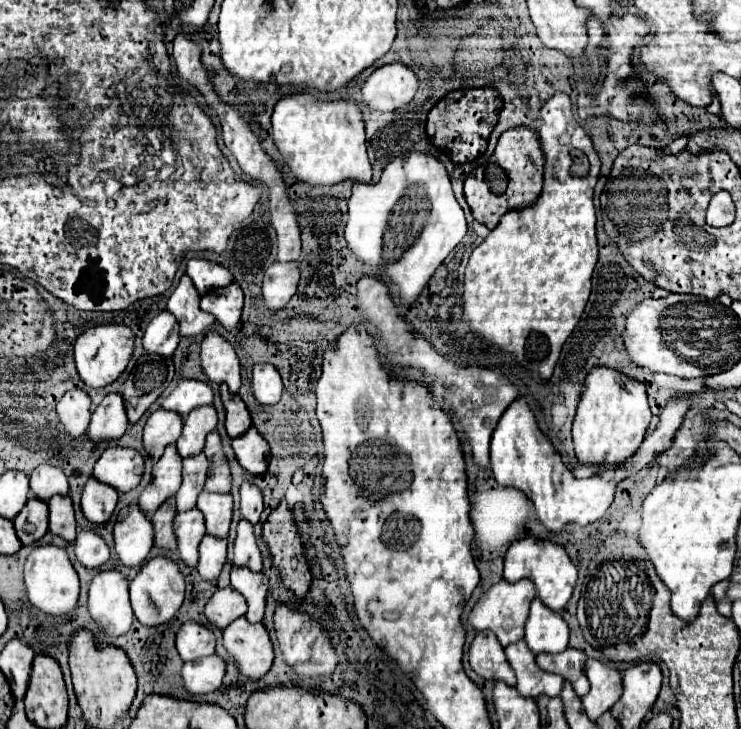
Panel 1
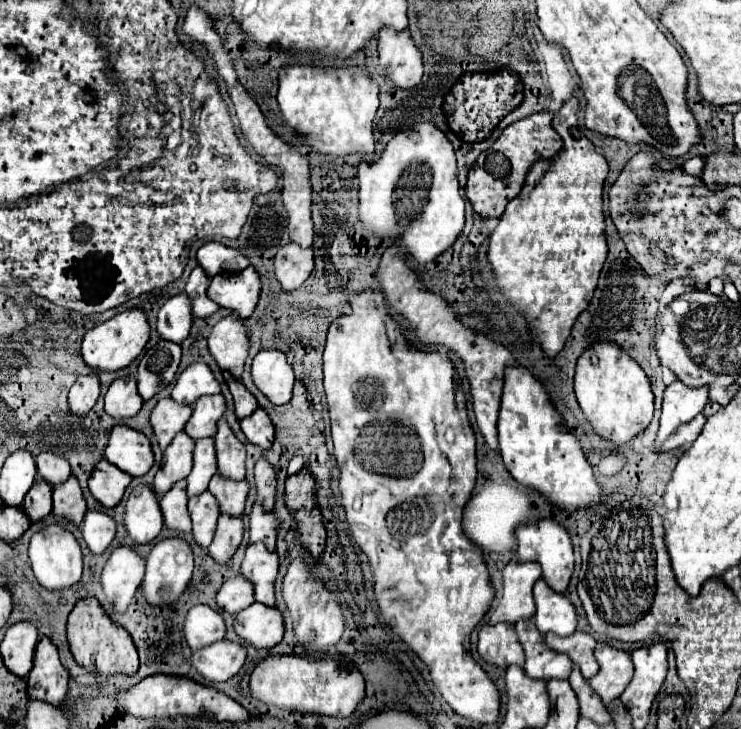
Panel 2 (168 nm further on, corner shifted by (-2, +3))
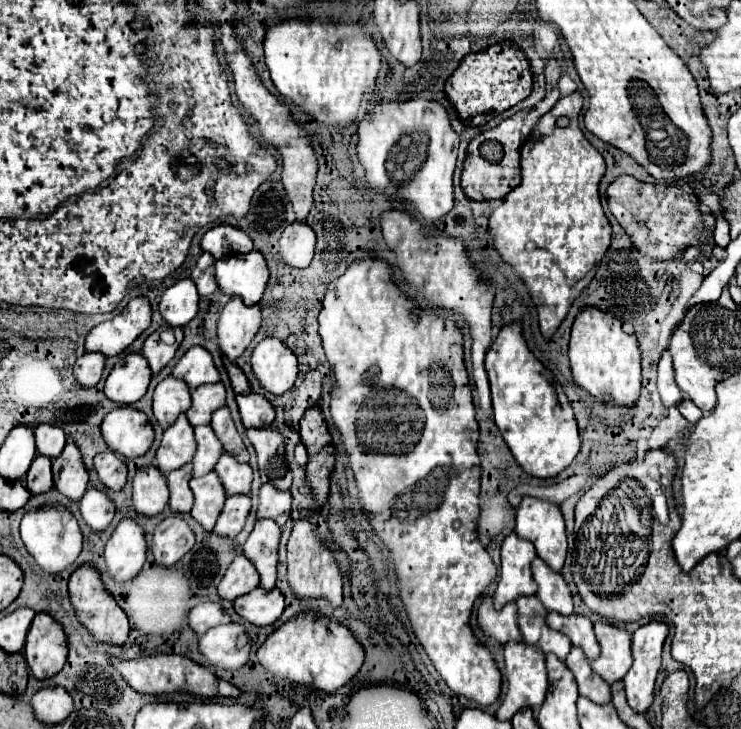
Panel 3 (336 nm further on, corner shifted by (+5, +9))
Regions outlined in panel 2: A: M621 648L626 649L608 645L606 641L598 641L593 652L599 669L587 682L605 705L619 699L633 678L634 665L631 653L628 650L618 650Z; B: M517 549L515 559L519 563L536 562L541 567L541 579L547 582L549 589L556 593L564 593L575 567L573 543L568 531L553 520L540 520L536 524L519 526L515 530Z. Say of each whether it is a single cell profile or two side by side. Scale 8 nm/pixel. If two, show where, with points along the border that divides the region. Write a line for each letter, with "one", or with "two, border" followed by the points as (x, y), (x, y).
A: one
B: one

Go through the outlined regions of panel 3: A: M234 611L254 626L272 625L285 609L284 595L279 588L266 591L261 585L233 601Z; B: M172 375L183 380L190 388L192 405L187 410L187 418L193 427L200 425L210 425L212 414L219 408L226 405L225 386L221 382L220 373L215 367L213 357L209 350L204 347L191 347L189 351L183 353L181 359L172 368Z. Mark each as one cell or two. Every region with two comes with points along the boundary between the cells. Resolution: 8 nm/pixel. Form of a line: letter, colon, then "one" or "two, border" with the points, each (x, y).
A: one
B: two, border (220, 381), (203, 383), (190, 389)

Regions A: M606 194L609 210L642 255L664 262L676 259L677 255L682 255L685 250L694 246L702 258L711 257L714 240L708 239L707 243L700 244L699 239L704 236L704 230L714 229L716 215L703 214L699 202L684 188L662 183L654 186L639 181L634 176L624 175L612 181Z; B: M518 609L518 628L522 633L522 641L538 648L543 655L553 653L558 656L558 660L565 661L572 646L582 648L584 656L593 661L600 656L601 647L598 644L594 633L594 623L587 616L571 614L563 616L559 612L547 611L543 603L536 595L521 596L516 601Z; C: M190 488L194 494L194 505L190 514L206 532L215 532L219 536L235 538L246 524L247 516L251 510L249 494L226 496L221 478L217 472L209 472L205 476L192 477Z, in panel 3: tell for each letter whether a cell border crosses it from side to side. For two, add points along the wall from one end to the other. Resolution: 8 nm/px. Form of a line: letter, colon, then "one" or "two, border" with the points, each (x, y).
A: one
B: two, border (548, 611), (545, 616), (547, 626), (562, 631), (572, 645)
C: two, border (228, 496), (212, 527), (213, 530)

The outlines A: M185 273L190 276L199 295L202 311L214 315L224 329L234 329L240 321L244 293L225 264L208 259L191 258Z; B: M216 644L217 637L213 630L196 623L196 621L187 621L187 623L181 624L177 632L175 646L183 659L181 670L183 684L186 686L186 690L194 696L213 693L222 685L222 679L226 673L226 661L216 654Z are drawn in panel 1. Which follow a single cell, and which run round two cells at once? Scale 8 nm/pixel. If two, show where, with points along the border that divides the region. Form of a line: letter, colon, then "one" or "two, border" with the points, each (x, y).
A: two, border (233, 282), (219, 288), (213, 288), (201, 296)
B: two, border (214, 651), (212, 654), (183, 662)

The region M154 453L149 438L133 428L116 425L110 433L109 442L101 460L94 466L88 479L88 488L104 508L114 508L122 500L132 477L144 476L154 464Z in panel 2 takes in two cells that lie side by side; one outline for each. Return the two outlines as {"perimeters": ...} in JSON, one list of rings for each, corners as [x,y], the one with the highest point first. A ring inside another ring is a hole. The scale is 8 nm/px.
{"perimeters":[[[[123,425],[112,429],[103,457],[131,477],[144,476],[155,460],[149,438]]],[[[102,457],[88,479],[88,488],[104,508],[114,508],[122,500],[133,478]]]]}

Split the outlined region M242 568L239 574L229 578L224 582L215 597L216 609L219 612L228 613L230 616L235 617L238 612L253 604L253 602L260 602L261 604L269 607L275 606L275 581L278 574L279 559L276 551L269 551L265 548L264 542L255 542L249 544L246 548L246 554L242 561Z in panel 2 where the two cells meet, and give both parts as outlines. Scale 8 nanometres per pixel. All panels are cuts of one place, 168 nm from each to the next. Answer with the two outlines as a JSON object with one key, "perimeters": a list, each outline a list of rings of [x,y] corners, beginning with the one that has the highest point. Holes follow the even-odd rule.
{"perimeters":[[[[264,542],[249,544],[241,566],[242,577],[252,581],[255,601],[274,607],[274,582],[279,571],[279,559],[276,551],[266,550]]],[[[241,573],[232,576],[218,589],[215,601],[219,612],[235,617],[238,612],[255,602],[252,581],[242,577]]]]}

